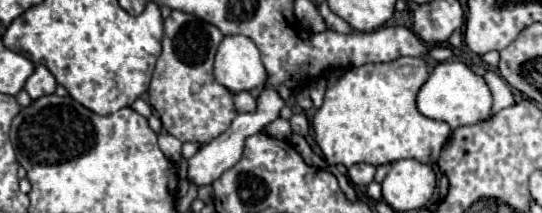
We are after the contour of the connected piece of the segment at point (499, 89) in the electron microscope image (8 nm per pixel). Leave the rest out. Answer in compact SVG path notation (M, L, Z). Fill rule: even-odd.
M486 70L484 80L486 80L486 84L488 84L488 88L490 88L492 96L494 96L494 106L508 108L508 106L514 104L514 96L512 96L510 86L508 86L508 82L504 78L500 78L494 70Z

